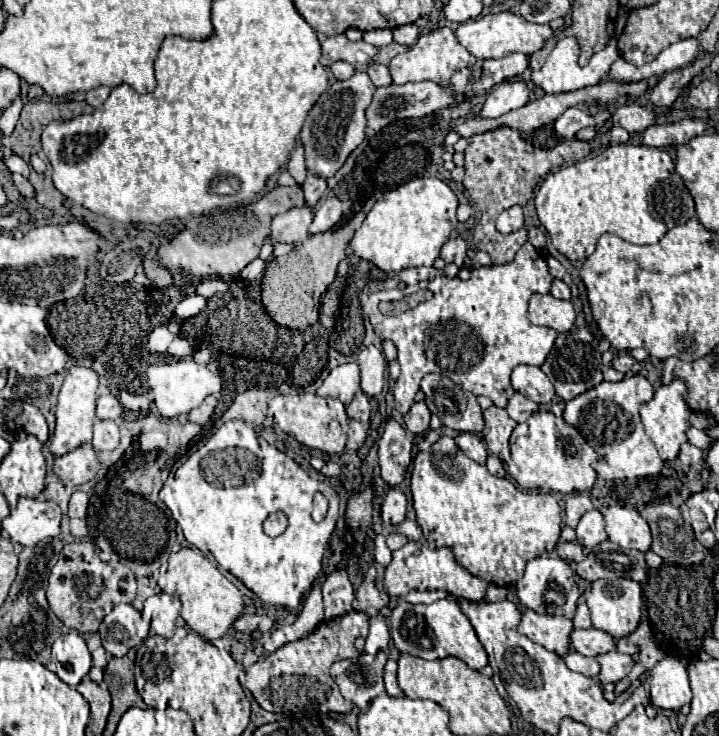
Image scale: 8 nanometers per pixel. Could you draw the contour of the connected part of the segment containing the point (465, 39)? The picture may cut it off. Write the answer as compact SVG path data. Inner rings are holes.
M499 12L499 14L481 16L479 20L459 24L459 28L455 30L455 36L459 44L463 44L463 48L467 48L475 58L485 60L485 58L501 58L511 52L523 52L529 56L537 52L553 36L553 30L547 24L545 26L531 24L511 12Z

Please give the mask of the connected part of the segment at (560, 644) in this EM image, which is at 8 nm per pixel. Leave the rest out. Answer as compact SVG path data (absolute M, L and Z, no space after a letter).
M525 610L519 622L519 632L525 634L535 644L543 646L545 650L551 650L559 656L565 656L573 650L571 648L573 622L565 616L549 616Z

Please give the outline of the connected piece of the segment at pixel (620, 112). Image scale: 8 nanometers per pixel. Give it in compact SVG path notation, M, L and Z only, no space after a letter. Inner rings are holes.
M637 104L619 106L611 116L613 126L625 128L629 134L643 132L645 128L649 128L653 124L653 120L655 120L655 114L649 108L637 106Z

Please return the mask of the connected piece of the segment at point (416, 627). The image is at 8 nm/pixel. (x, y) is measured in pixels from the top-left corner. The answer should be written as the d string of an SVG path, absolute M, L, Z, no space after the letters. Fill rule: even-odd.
M399 600L389 618L389 632L399 652L407 652L423 660L441 660L447 656L455 656L473 670L481 670L483 666L487 666L487 652L457 602L437 600L433 604L407 604Z

